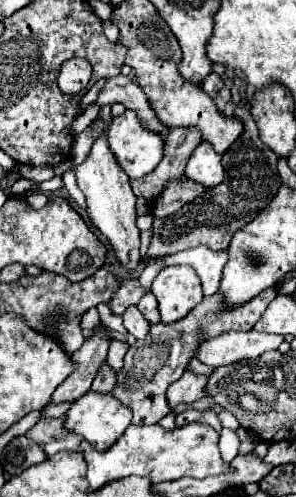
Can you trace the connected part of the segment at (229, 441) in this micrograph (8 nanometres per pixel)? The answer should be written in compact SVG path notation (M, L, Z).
M221 428L221 440L219 440L219 450L221 450L221 456L225 462L231 462L237 454L239 454L239 438L237 438L237 432L233 430L227 430L227 428Z

